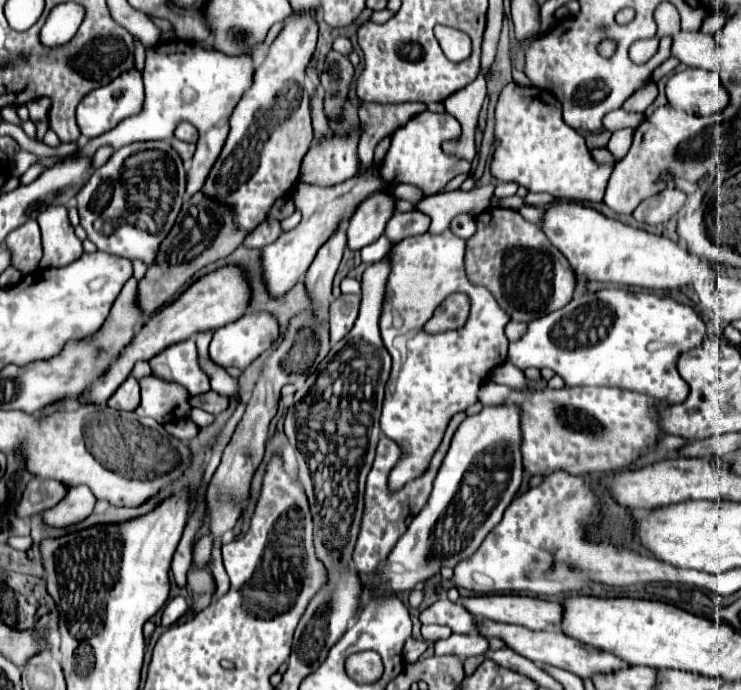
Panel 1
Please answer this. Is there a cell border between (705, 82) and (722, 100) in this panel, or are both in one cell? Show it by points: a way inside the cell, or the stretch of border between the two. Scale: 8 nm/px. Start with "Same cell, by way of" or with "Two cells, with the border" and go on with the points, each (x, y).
Same cell, by way of (715, 88)

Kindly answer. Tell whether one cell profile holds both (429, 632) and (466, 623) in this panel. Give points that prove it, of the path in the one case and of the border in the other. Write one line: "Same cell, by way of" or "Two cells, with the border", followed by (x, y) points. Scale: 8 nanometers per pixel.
Two cells, with the border (423, 624), (436, 624), (441, 626), (448, 626), (453, 632)

